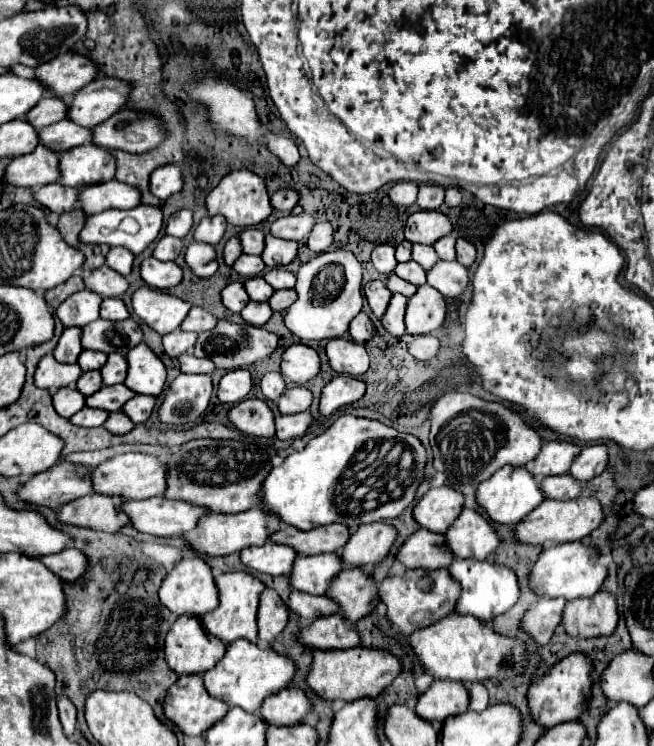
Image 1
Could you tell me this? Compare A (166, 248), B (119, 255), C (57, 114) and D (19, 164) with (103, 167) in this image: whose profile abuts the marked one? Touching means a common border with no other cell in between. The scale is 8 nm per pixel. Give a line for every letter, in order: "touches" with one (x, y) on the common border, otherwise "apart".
A: apart
B: apart
C: apart
D: touches (57, 167)

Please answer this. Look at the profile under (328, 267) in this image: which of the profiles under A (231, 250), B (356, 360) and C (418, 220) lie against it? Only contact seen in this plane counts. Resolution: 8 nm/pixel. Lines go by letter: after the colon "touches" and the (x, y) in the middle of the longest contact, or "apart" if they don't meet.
A: apart
B: touches (333, 338)
C: apart

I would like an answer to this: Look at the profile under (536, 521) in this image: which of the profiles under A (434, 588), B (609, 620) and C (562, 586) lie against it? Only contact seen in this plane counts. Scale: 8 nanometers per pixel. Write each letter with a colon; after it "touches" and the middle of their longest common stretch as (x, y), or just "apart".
A: apart
B: apart
C: touches (564, 542)

